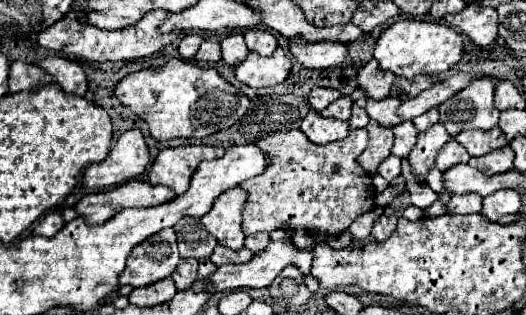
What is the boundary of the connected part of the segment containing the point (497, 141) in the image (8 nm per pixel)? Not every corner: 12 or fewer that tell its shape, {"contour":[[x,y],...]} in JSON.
{"contour":[[498,126],[464,130],[456,140],[470,156],[508,144]]}

